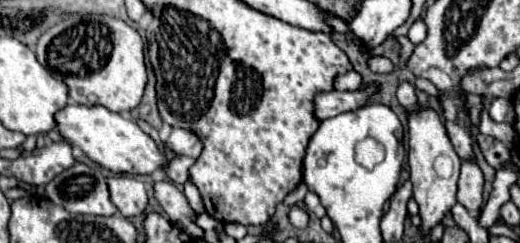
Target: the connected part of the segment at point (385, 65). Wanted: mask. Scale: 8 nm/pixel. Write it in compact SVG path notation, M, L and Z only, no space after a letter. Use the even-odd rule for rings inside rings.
M385 55L369 57L367 65L369 65L369 69L371 69L373 73L389 73L389 71L393 71L393 63L391 63L389 57L385 57Z

